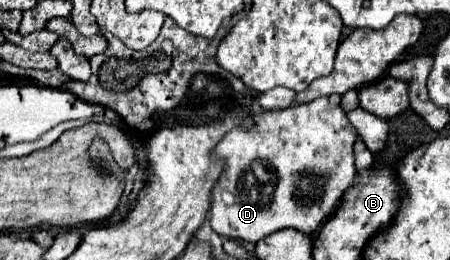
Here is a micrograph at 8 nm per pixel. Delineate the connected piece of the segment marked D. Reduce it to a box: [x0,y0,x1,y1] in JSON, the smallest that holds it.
[208,97,358,243]

